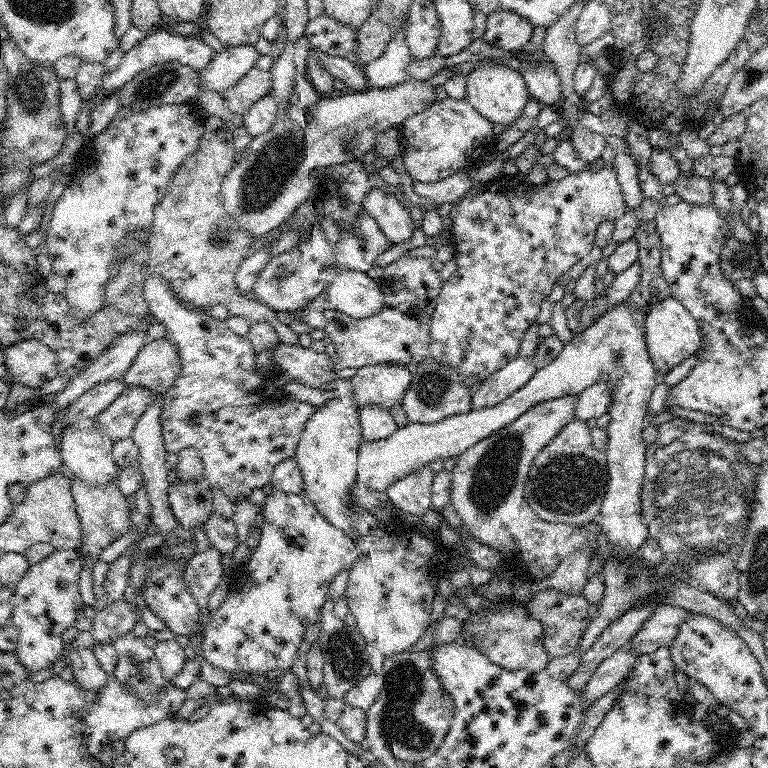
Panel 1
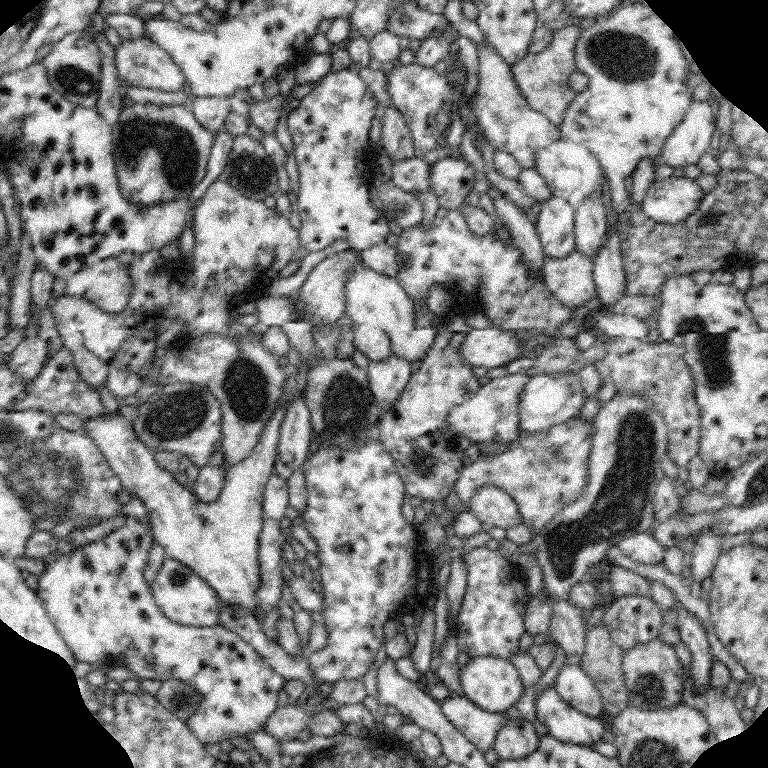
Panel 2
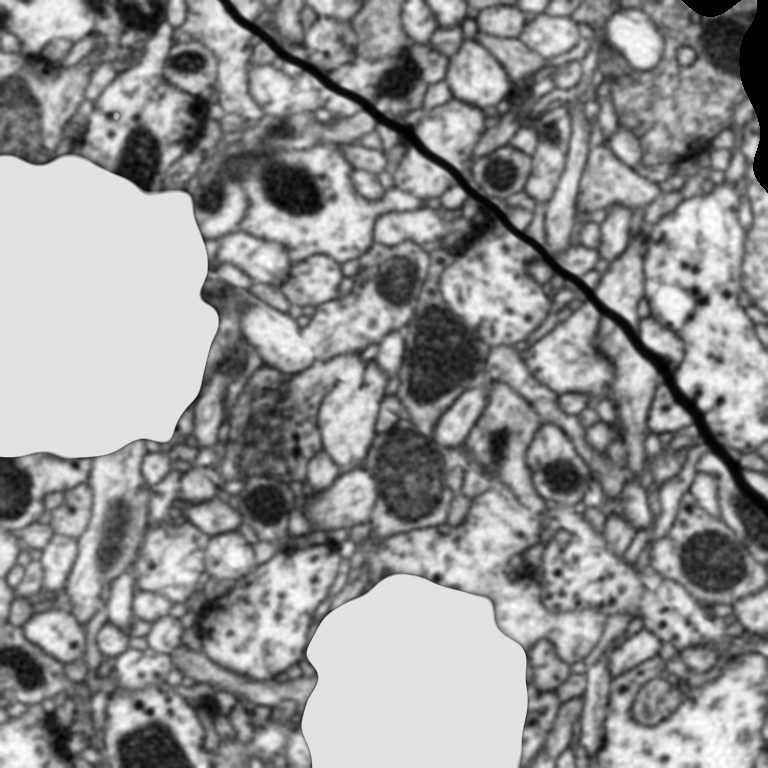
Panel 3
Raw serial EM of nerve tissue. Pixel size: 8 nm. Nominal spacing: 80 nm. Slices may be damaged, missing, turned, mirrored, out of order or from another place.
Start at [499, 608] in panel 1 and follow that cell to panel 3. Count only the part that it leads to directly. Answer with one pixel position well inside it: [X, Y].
[552, 673]

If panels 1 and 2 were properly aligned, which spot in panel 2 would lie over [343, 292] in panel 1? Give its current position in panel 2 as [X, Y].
[480, 414]

